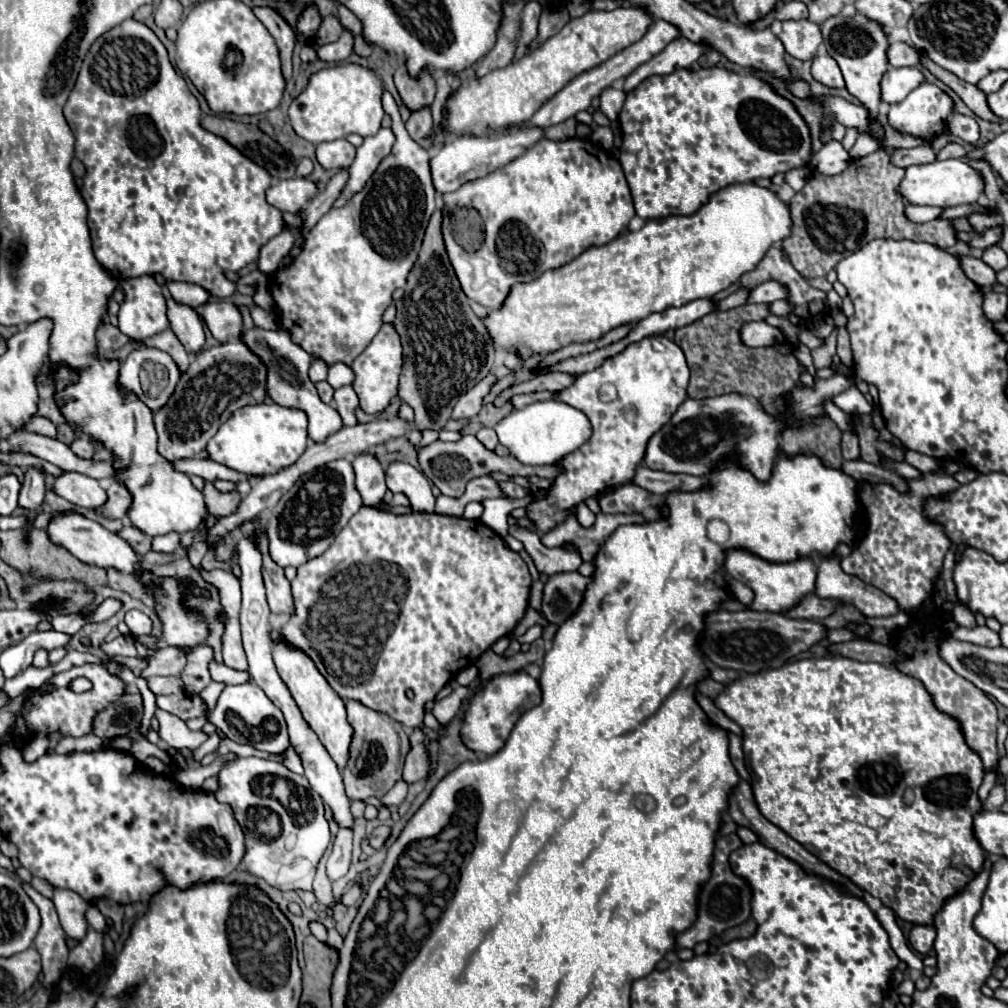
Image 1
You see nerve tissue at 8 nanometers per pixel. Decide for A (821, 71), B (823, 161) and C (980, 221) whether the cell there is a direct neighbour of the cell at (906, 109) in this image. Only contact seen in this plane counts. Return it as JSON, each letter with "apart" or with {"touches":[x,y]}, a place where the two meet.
{"A":"apart","B":"apart","C":"apart"}

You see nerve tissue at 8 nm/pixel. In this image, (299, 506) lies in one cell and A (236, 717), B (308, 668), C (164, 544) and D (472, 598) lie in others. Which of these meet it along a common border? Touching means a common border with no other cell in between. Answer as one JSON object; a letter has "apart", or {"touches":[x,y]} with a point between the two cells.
{"A":"apart","B":"apart","C":"apart","D":{"touches":[332,542]}}

